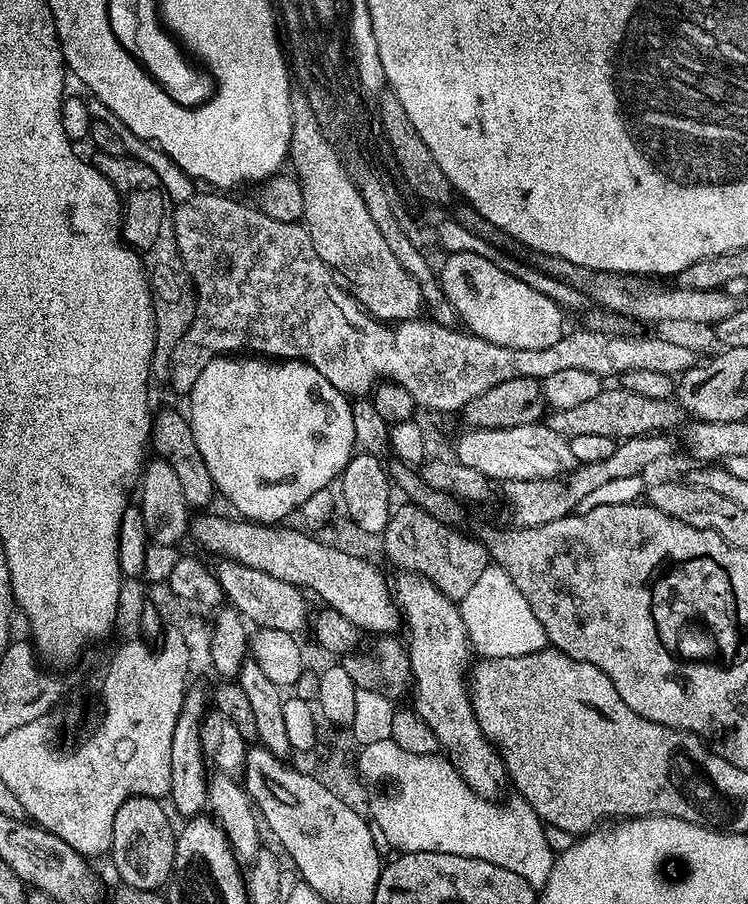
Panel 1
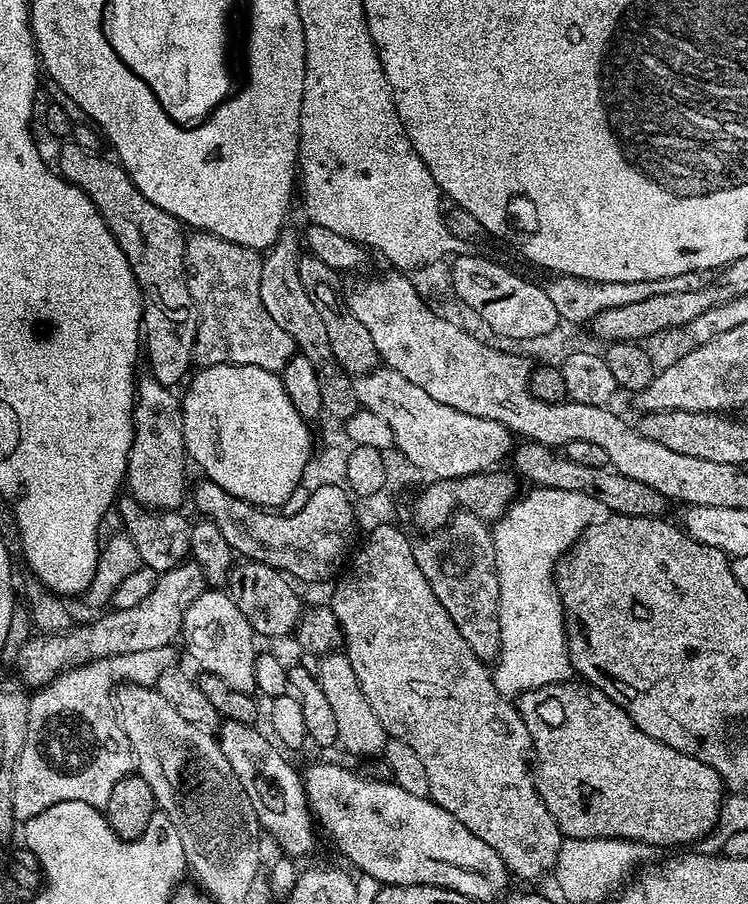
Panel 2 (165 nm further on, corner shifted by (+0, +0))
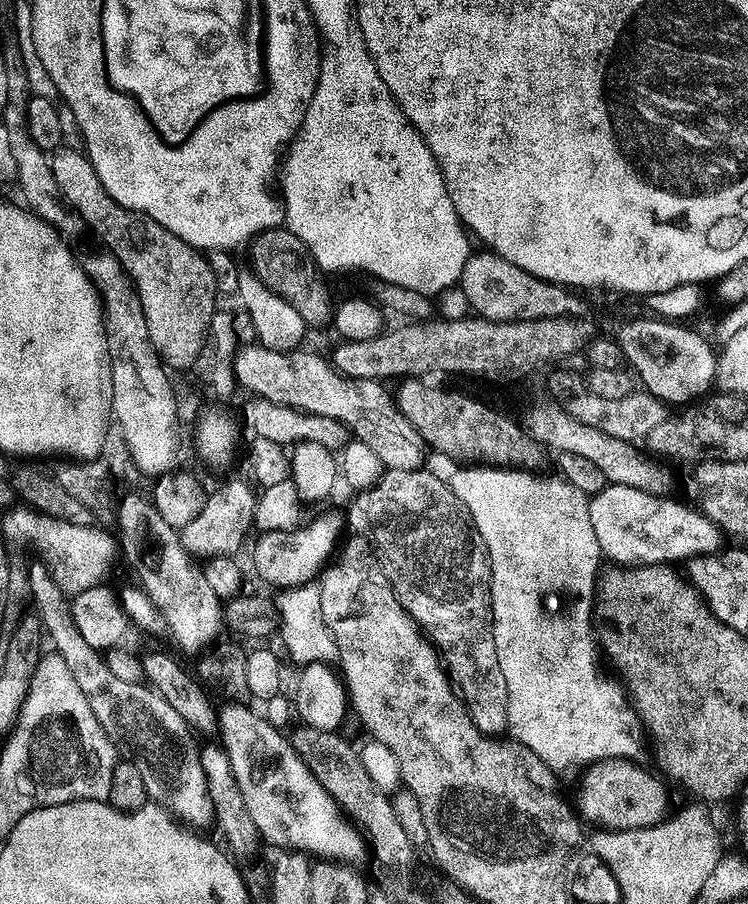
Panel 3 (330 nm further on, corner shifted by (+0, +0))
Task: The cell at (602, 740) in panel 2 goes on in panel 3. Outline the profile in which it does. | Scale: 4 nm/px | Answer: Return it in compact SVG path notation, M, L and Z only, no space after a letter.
M605 758L583 769L578 812L587 823L589 820L590 823L596 824L592 826L600 830L621 832L649 828L669 815L669 785L655 771L647 772L642 765L635 764L634 761L632 758Z

